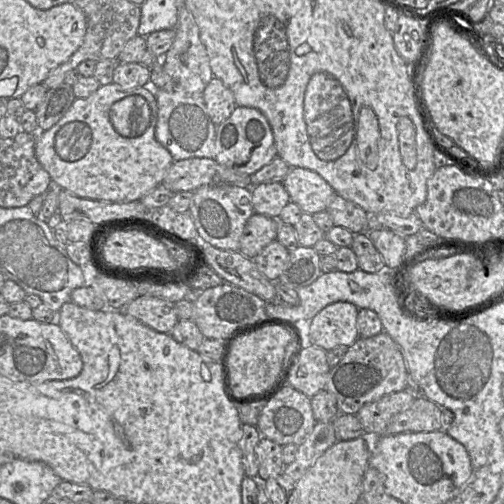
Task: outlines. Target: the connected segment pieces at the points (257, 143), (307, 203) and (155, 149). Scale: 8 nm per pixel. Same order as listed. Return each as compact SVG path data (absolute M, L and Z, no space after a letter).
M236 106L232 114L216 126L214 160L237 174L251 176L277 156L271 126L259 110Z
M301 167L291 168L282 183L290 201L311 215L326 211L335 193L318 173Z
M114 82L100 87L86 98L76 98L65 115L50 129L37 133L35 153L49 173L54 186L78 197L128 203L160 185L174 160L169 151L156 139L158 119L156 91L150 85L124 89Z

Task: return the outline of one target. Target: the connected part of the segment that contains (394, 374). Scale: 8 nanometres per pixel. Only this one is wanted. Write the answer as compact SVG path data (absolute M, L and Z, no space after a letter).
M384 331L370 338L359 337L328 374L325 389L337 399L338 414L354 414L366 404L410 388L411 380L401 347Z

